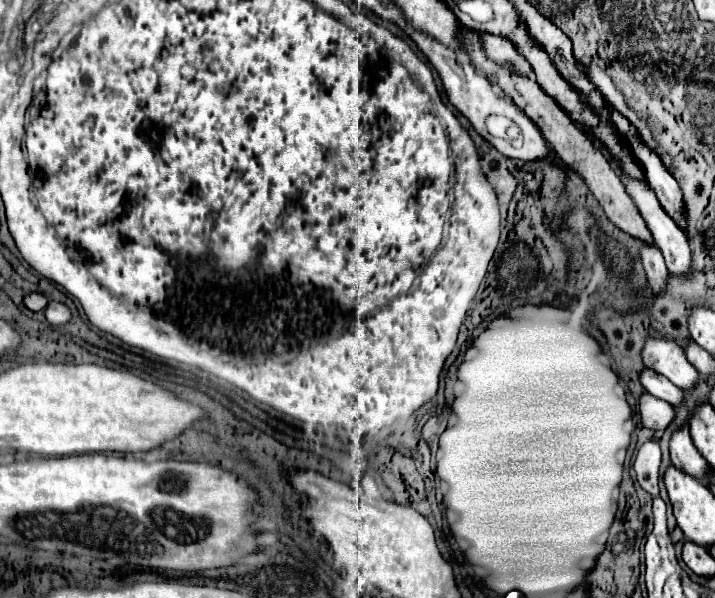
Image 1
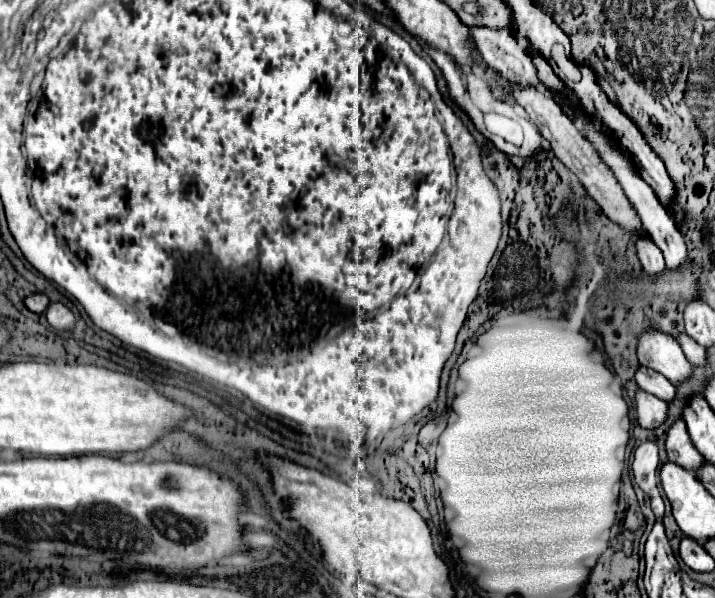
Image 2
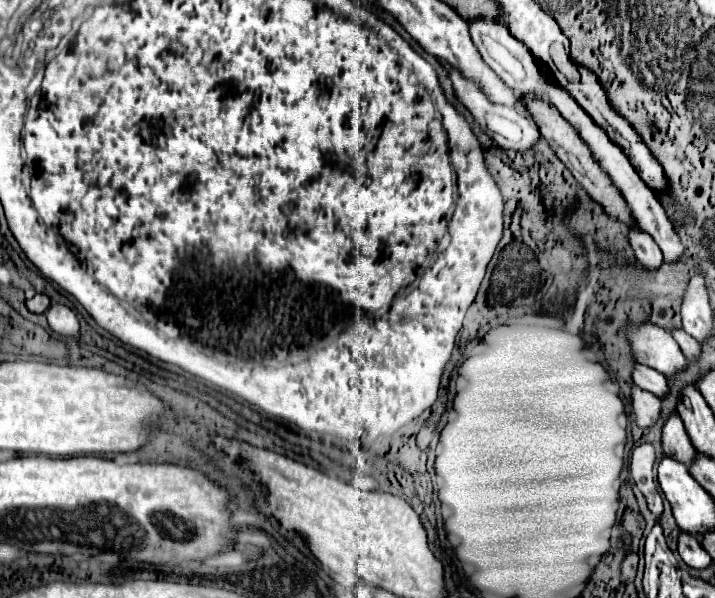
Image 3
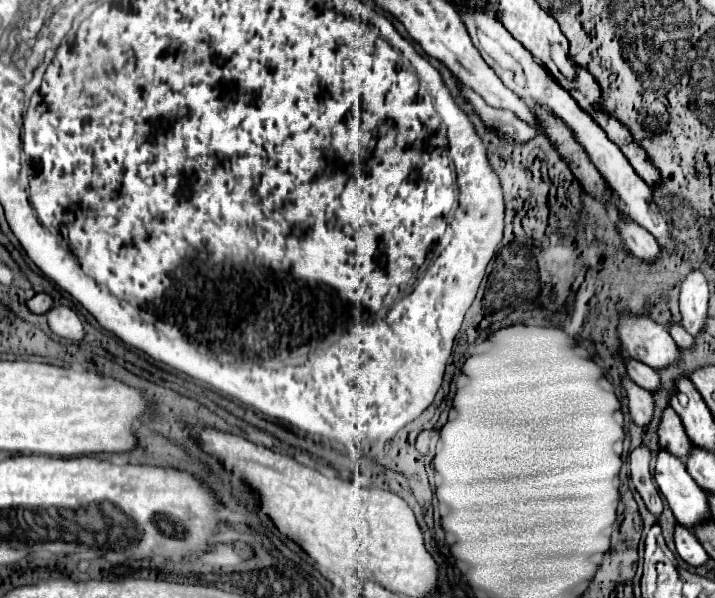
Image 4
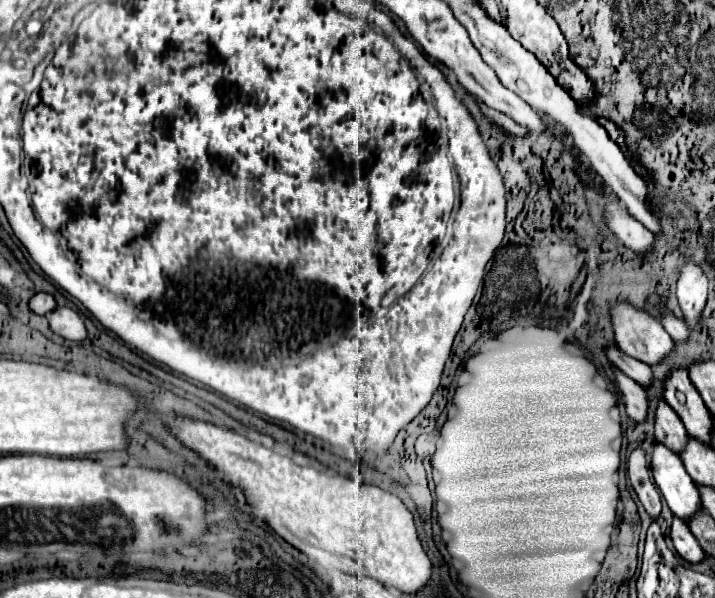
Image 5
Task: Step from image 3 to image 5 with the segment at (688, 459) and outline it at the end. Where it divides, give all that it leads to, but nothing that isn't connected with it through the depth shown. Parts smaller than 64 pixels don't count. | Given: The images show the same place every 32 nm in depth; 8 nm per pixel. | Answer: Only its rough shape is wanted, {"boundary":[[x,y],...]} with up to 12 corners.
{"boundary":[[660,402],[656,440],[676,454],[688,444],[680,416]]}

